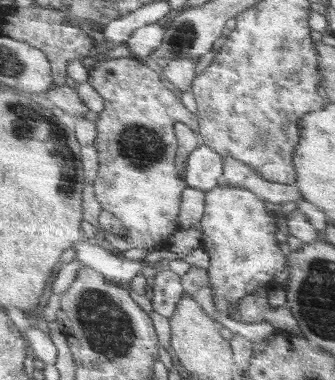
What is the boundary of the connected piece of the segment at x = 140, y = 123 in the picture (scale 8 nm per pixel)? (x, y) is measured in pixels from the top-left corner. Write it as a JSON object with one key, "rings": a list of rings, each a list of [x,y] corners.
{"rings":[[[124,57],[104,61],[96,70],[91,71],[88,81],[105,98],[104,112],[99,113],[96,121],[98,138],[95,145],[101,160],[99,177],[94,184],[97,197],[103,207],[116,214],[128,228],[127,234],[122,238],[107,231],[107,239],[122,251],[132,248],[152,251],[166,249],[170,238],[182,228],[180,215],[183,196],[189,187],[176,162],[180,148],[176,127],[179,122],[185,122],[196,129],[199,125],[197,114],[190,112],[182,103],[180,93],[140,58]]]}

